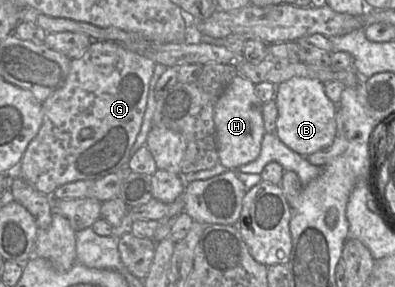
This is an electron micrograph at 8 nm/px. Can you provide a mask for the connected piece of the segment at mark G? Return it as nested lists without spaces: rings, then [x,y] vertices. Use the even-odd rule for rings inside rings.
[[[93,41],[79,58],[72,59],[63,87],[42,103],[43,121],[18,165],[19,176],[40,193],[51,196],[59,186],[80,180],[94,181],[127,166],[146,108],[149,81],[155,62],[113,41]]]

